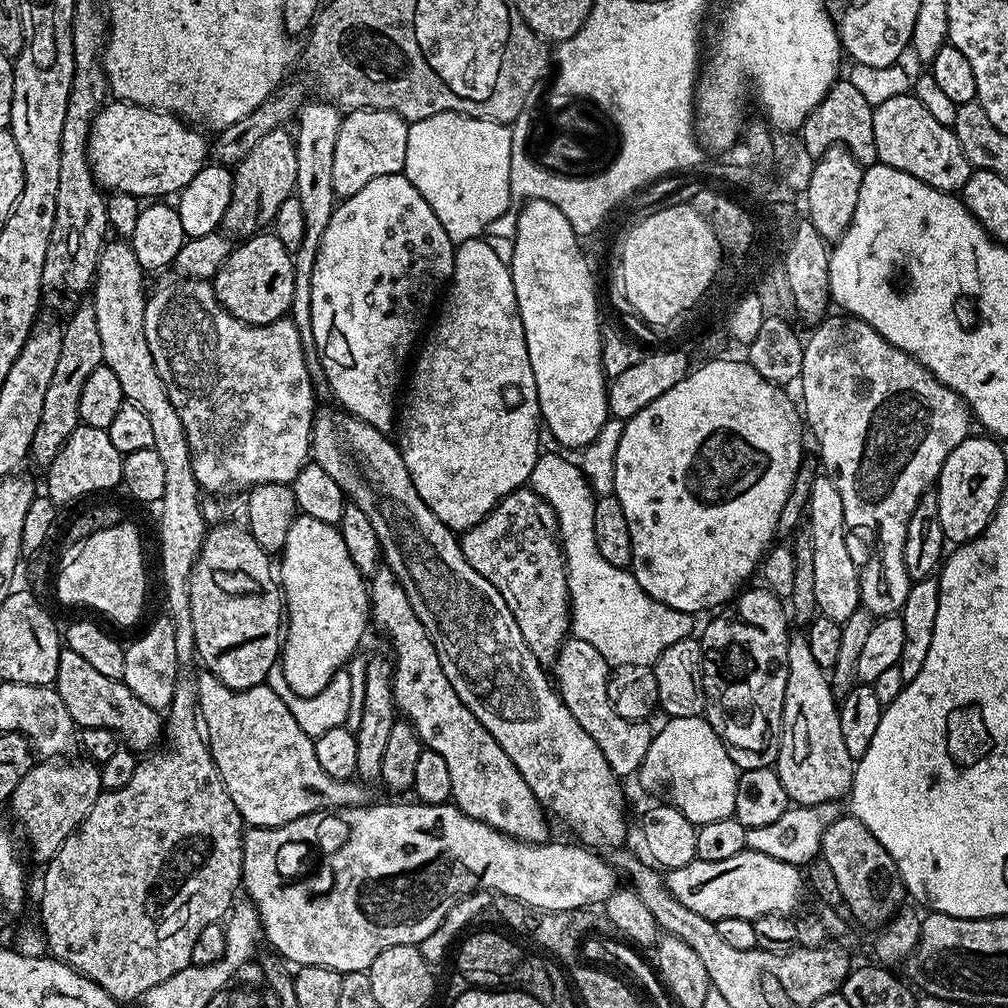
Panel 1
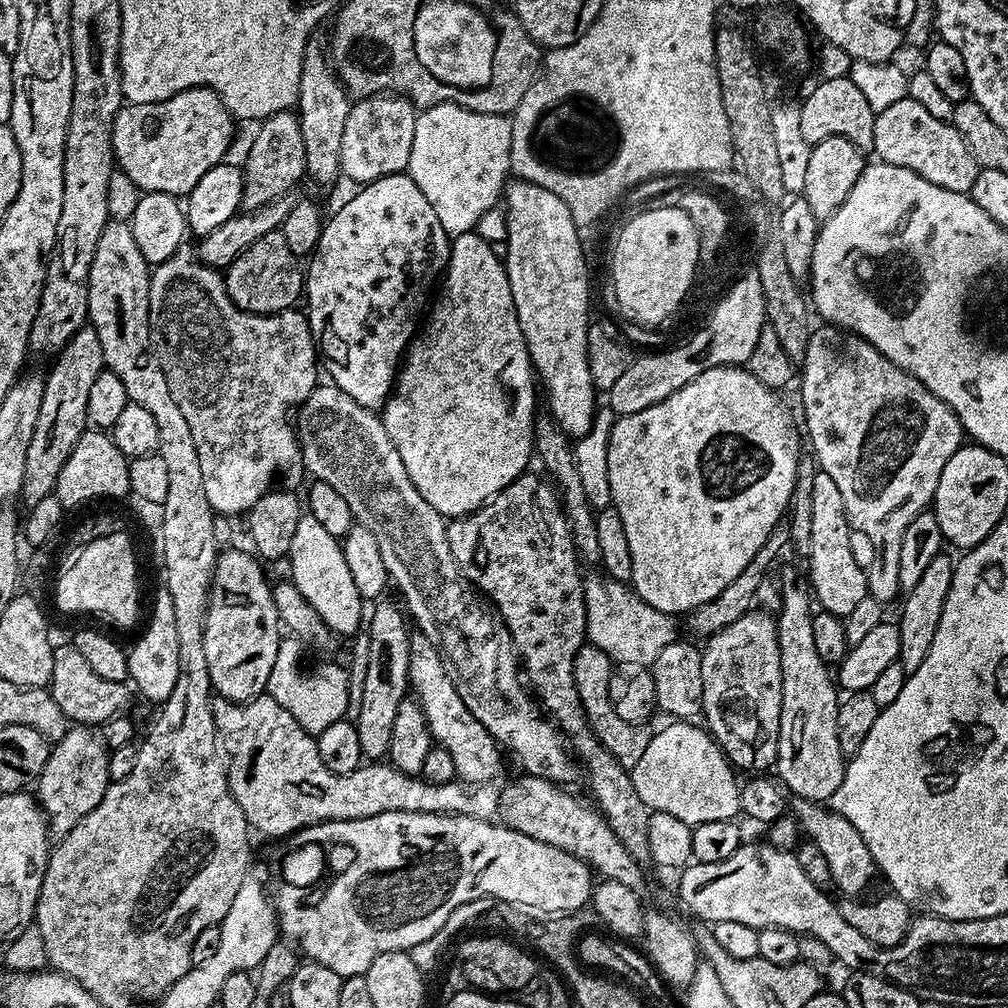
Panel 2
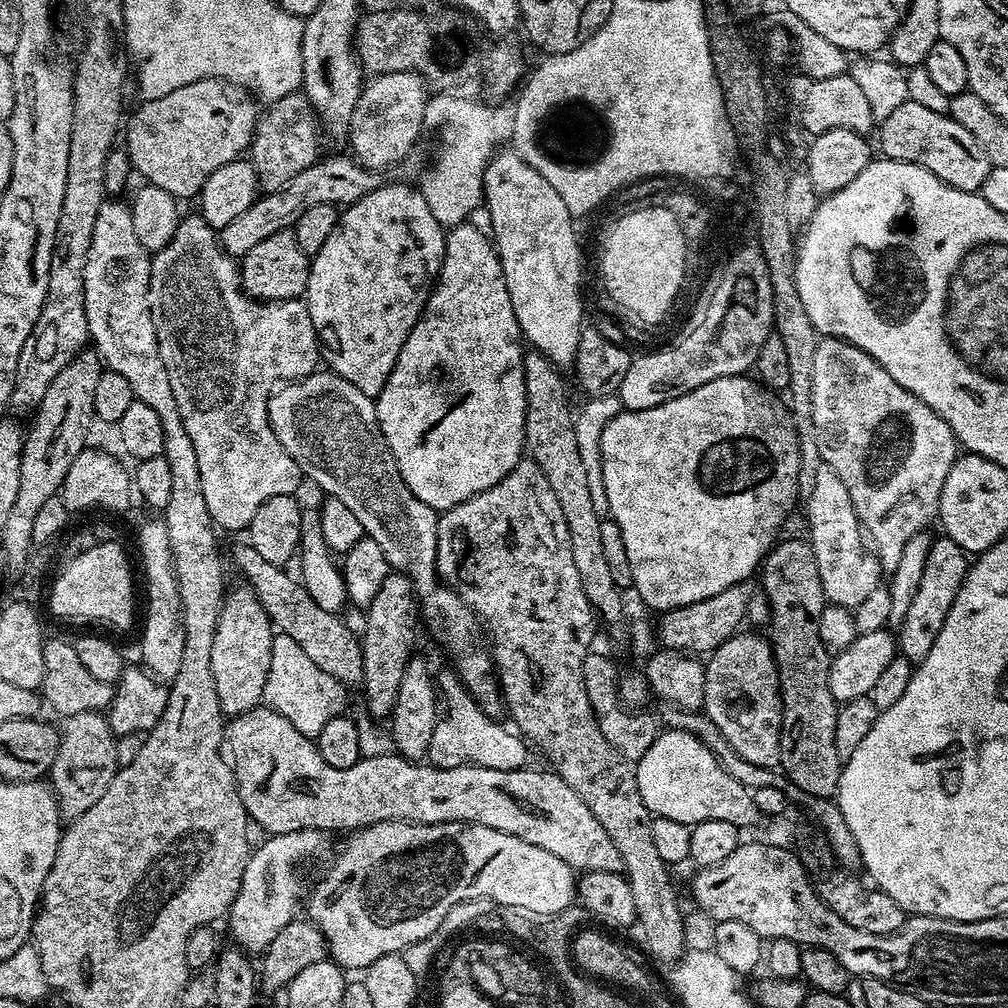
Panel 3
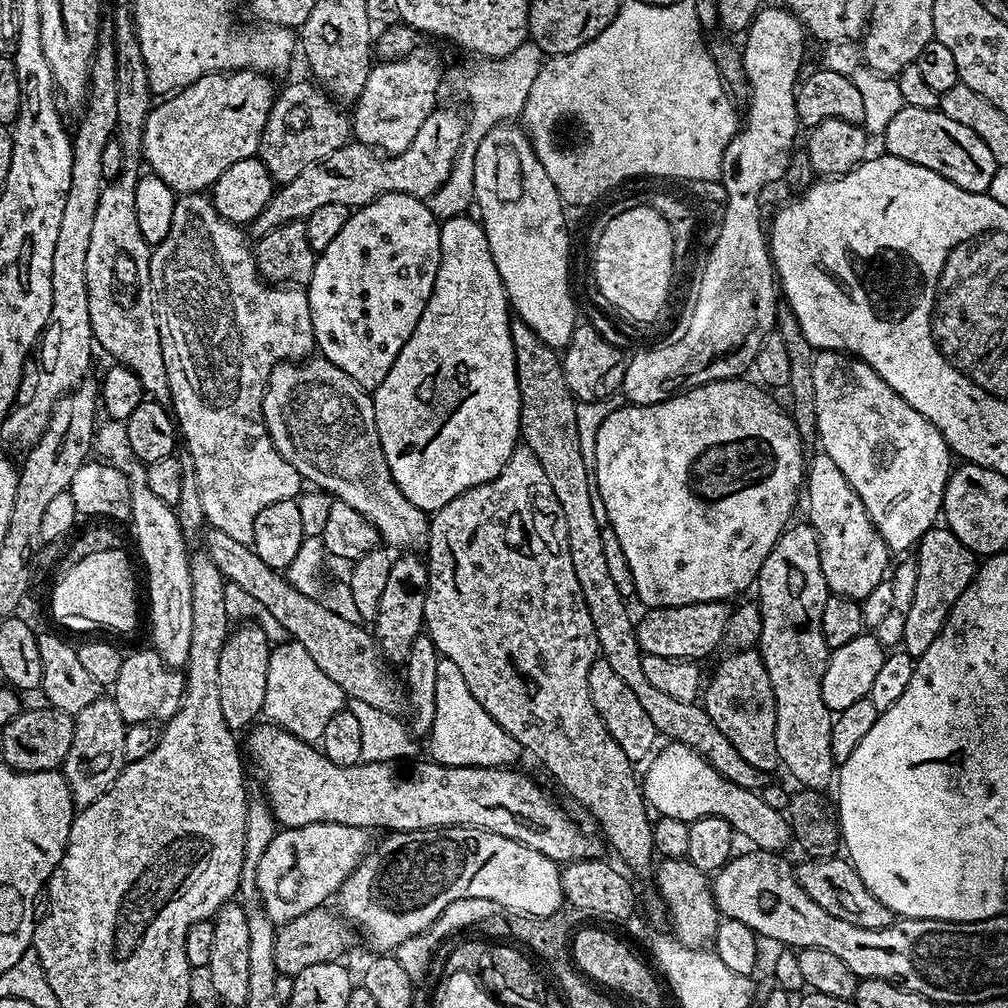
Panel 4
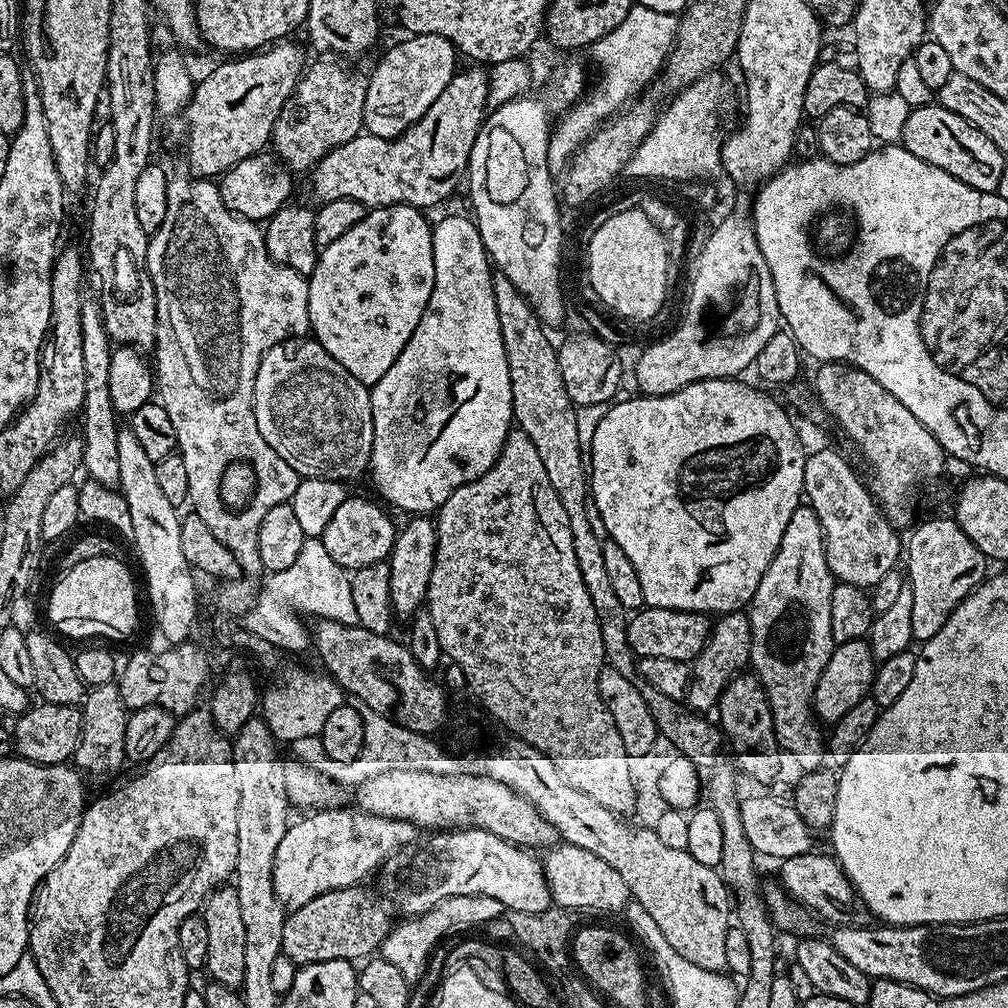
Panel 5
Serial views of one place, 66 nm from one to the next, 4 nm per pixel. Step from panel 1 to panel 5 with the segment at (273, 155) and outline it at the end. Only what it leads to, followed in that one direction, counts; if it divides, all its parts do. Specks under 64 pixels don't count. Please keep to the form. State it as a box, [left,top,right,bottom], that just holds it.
[270,58,368,174]

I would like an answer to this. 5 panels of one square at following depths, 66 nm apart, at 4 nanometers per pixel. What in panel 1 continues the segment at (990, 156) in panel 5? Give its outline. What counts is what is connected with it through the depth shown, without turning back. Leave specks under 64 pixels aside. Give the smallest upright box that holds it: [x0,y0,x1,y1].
[872,94,974,194]

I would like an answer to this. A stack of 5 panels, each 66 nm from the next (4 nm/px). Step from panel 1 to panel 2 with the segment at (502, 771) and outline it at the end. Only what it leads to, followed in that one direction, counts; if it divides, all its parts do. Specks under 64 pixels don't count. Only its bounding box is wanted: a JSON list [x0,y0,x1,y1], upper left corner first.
[408,634,501,784]

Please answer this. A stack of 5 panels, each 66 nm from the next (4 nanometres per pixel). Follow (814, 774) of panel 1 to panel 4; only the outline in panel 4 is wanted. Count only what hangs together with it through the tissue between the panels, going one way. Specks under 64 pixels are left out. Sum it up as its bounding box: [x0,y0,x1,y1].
[754,522,834,790]

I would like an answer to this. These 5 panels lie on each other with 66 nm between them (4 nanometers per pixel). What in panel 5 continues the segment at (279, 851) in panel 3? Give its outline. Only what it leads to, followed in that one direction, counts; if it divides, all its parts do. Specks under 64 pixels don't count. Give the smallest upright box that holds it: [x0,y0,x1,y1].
[272,807,417,909]

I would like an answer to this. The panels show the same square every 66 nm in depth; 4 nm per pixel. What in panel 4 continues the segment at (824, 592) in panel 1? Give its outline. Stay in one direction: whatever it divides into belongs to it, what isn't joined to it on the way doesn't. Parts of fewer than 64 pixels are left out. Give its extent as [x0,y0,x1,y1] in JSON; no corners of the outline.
[806,454,890,601]

